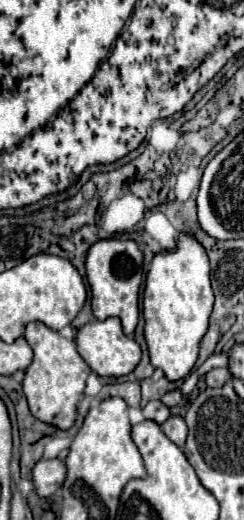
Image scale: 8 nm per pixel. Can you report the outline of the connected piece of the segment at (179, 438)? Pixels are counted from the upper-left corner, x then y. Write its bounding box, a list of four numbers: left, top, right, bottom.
[161,416,187,448]

